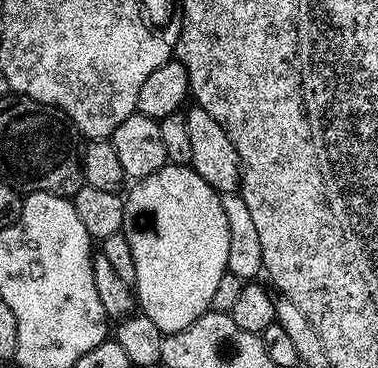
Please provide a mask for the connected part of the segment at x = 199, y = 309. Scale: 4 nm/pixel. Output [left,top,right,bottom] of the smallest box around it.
[121,165,231,333]

